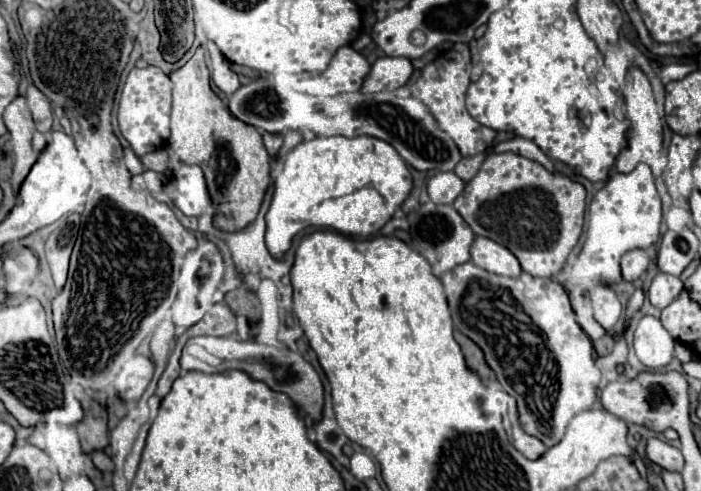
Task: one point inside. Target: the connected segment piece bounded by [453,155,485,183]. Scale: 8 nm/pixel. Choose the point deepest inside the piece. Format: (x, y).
(467, 167)

